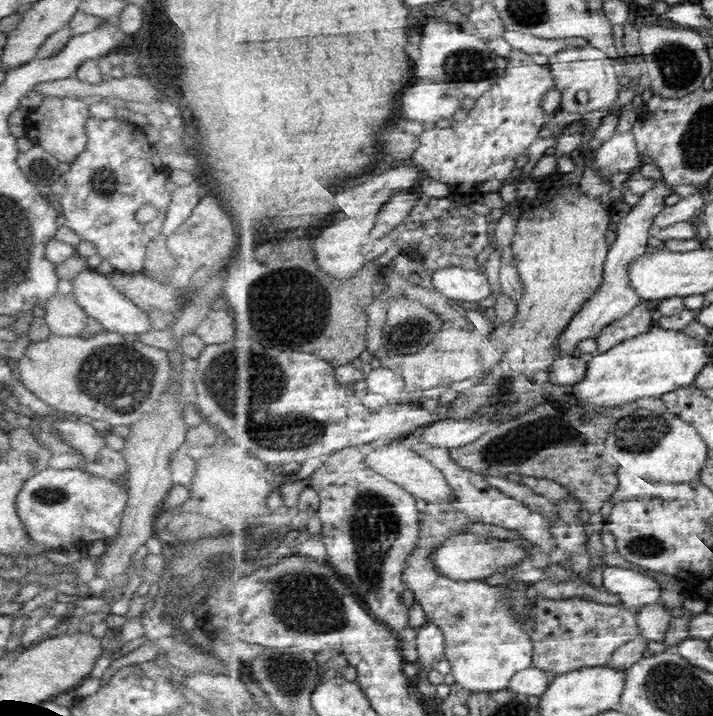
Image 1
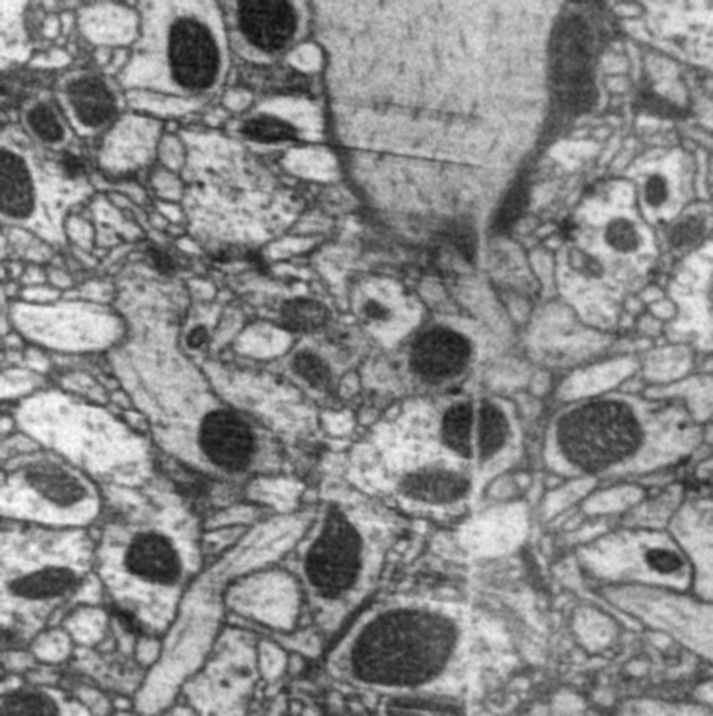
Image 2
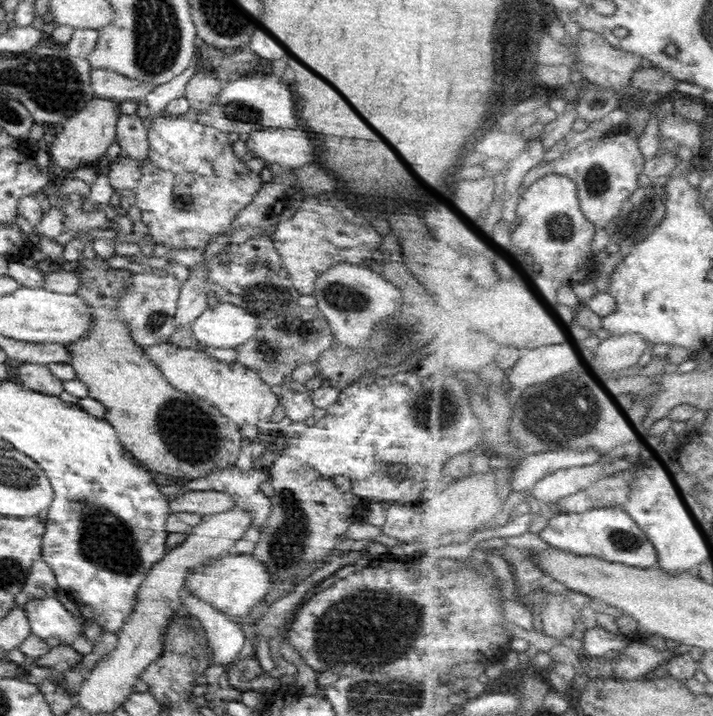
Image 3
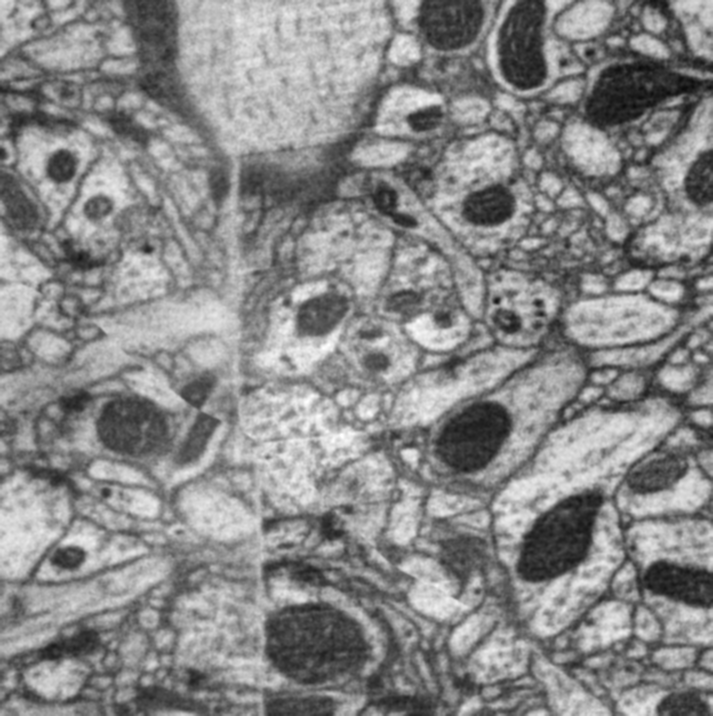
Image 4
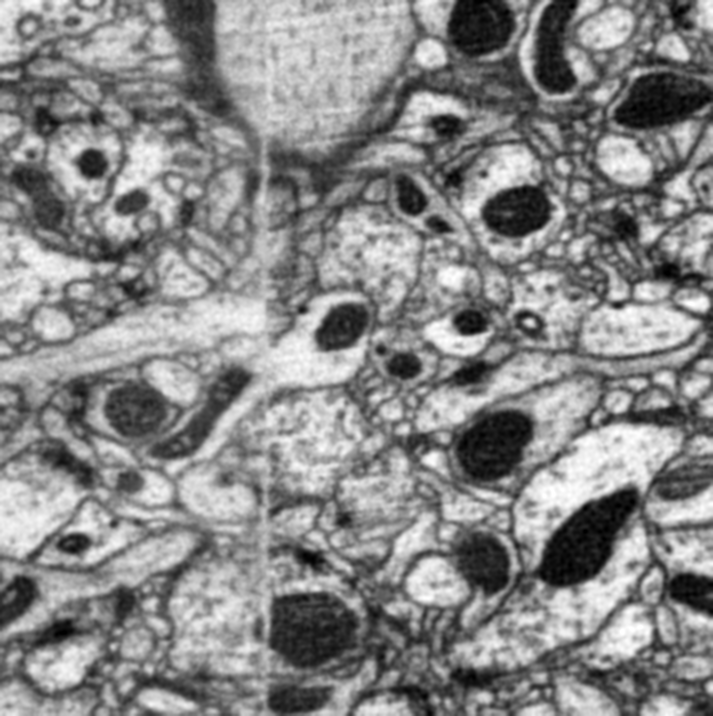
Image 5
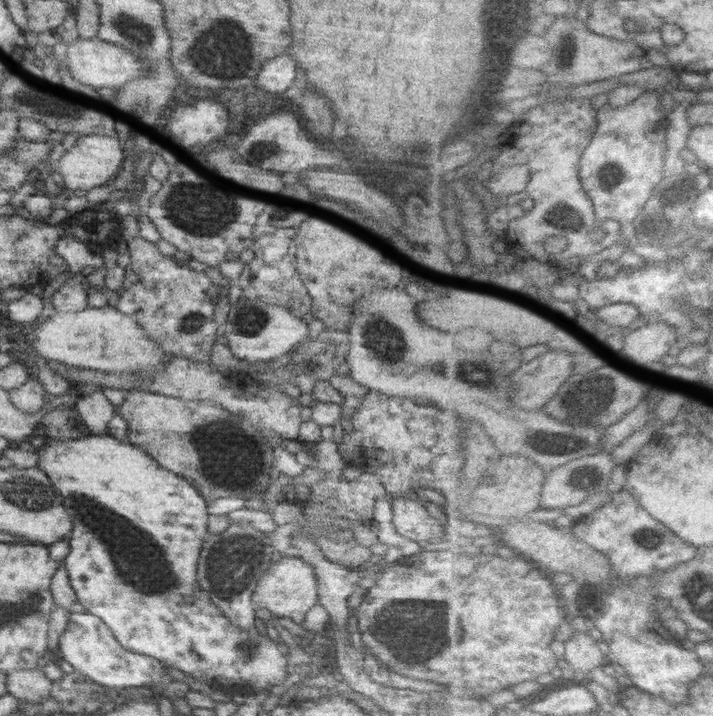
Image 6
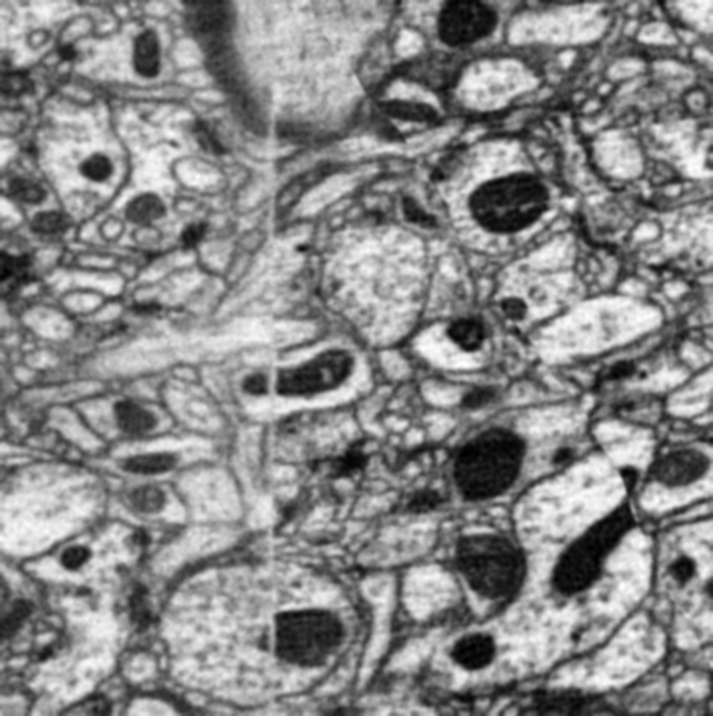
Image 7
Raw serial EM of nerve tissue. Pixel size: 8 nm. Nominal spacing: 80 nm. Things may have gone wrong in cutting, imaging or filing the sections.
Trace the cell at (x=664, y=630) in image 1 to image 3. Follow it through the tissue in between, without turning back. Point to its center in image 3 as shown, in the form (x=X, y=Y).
(x=9, y=631)

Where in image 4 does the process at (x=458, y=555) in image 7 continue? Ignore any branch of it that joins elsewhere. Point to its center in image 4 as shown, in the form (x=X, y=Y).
(x=466, y=556)

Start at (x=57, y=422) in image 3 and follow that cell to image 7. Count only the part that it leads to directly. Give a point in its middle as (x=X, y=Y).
(x=587, y=535)

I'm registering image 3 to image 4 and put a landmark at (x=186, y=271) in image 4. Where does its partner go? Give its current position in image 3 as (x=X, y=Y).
(x=493, y=263)

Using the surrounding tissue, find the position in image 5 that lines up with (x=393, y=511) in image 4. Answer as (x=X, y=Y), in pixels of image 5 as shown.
(x=419, y=514)

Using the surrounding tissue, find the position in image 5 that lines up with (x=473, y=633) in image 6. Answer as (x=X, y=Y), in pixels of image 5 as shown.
(x=245, y=631)

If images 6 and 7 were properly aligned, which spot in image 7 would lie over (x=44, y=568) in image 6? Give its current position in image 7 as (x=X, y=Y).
(x=664, y=543)

